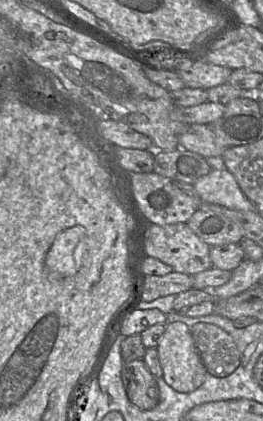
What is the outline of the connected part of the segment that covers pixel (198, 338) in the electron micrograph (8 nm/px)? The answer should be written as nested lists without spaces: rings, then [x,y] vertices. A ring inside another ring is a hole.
[[[197,323],[190,327],[195,348],[209,375],[225,378],[240,365],[240,353],[233,338],[218,326]]]

